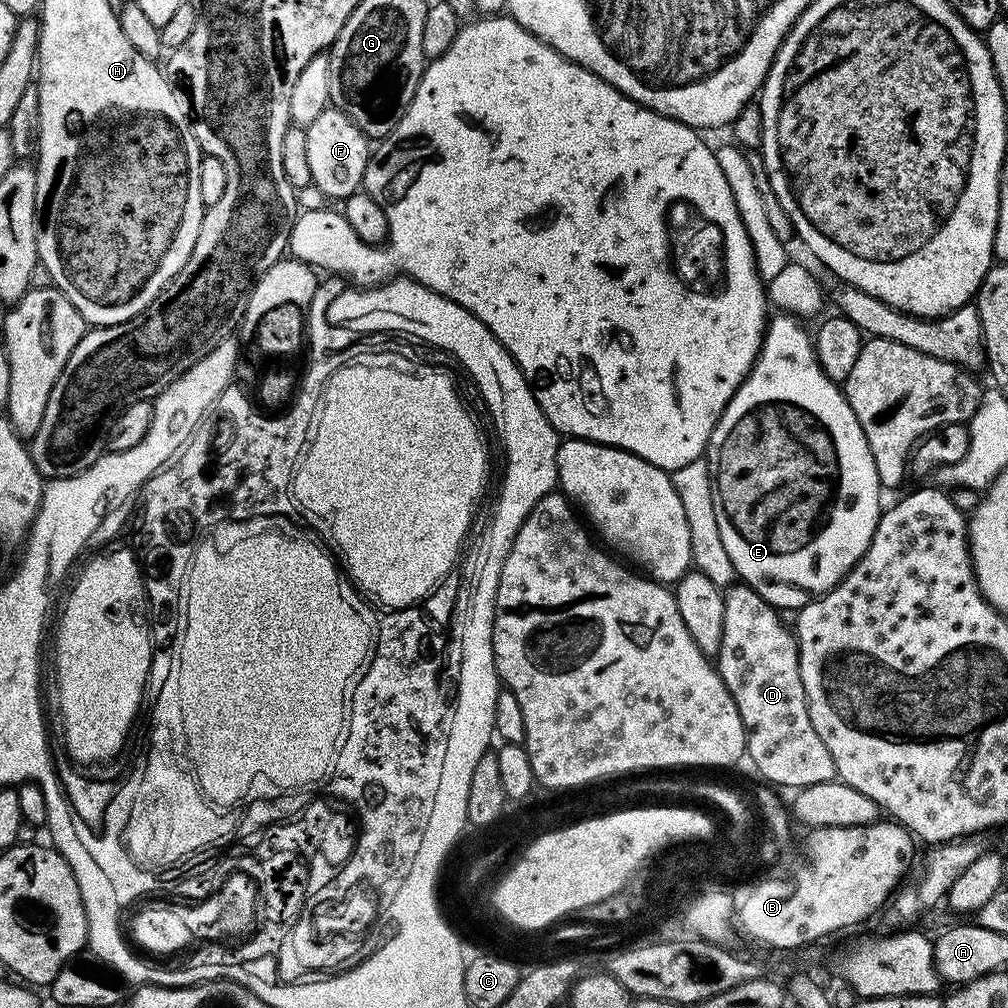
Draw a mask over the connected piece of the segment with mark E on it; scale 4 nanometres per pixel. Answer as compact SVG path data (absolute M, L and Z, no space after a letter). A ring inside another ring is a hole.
M776 314L776 317L774 316L767 321L764 340L760 344L760 354L752 366L752 371L740 383L740 388L734 394L734 398L730 398L722 418L716 424L711 438L708 439L706 459L712 479L714 515L718 517L718 534L722 534L722 546L726 546L726 554L730 554L737 577L749 588L753 588L773 608L799 610L813 598L831 590L860 561L862 554L866 554L874 538L876 523L880 520L882 489L878 470L874 466L874 454L870 454L870 446L866 442L866 434L850 402L844 396L843 387L837 381L830 379L816 361L814 340L810 332L807 332L803 328L805 325L793 315Z

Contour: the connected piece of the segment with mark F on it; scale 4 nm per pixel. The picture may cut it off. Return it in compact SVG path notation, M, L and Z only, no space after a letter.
M333 107L323 111L314 122L307 125L305 132L313 187L330 198L348 199L363 183L370 155L369 139L344 112Z

